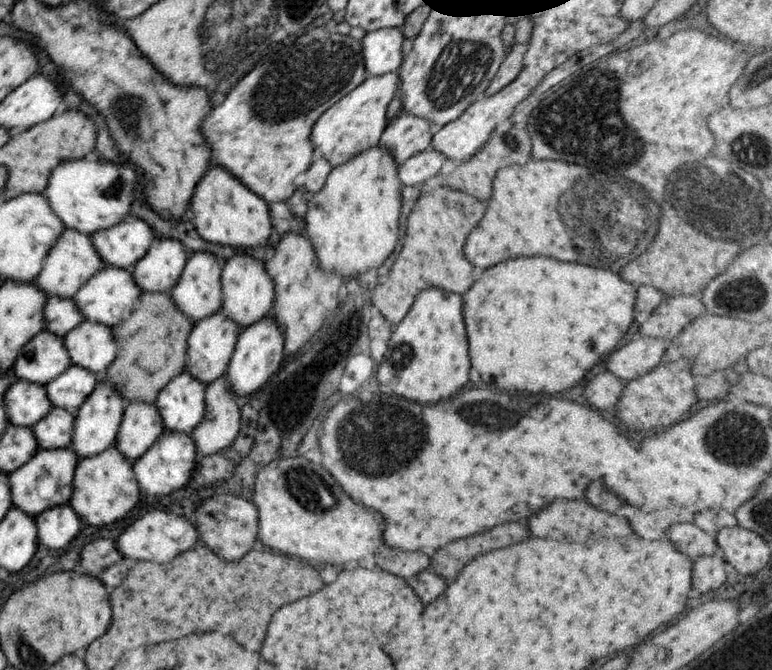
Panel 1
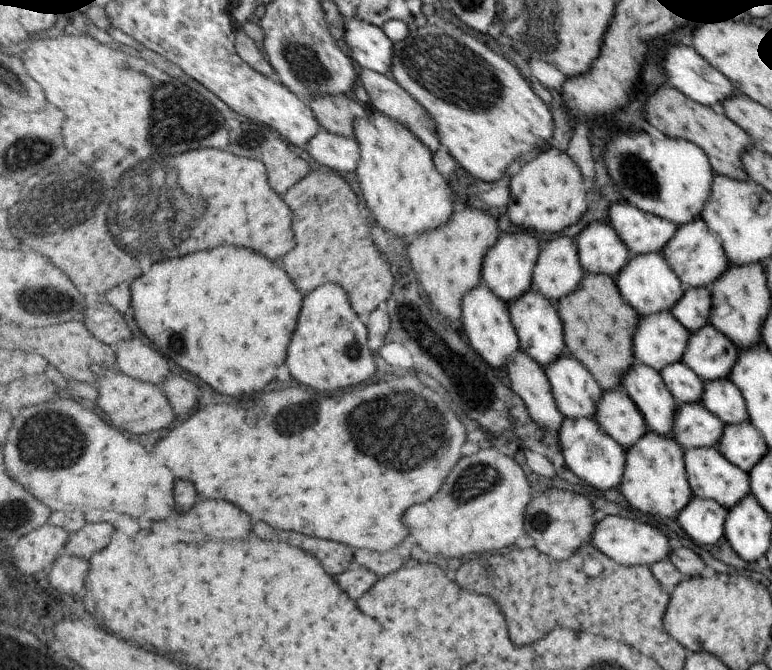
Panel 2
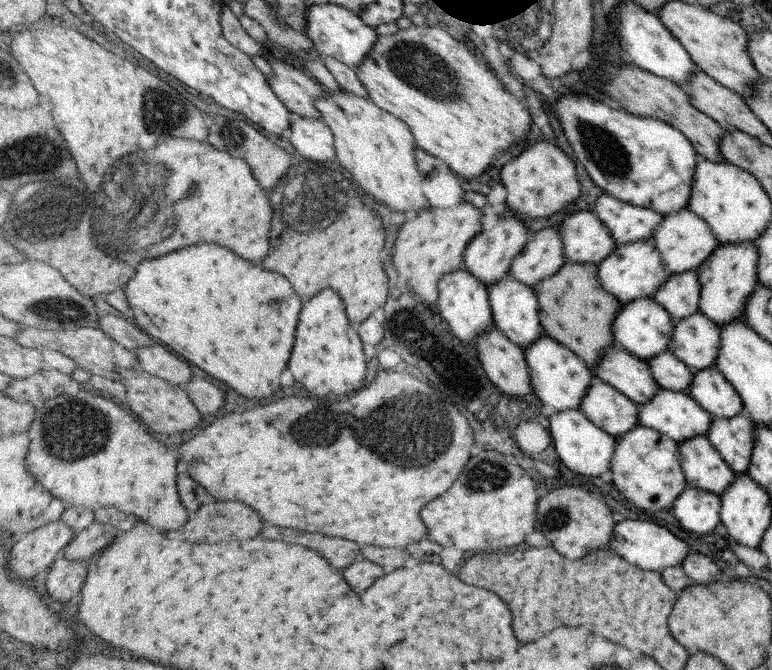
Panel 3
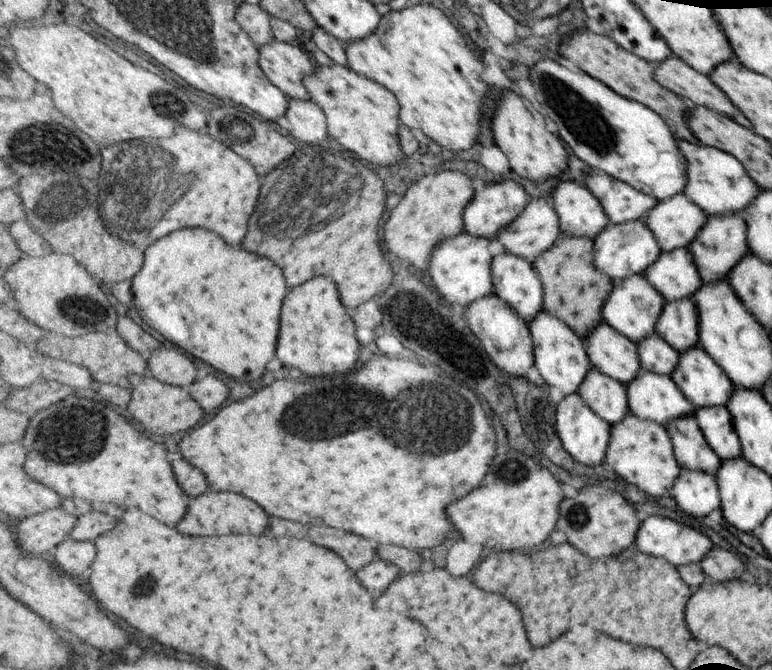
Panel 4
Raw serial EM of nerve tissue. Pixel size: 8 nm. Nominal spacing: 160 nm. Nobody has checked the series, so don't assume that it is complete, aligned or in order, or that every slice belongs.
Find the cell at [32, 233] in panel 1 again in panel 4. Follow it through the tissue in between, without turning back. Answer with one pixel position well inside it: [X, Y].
[716, 183]

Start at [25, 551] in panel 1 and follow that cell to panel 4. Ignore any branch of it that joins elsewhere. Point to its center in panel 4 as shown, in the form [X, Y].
[745, 495]

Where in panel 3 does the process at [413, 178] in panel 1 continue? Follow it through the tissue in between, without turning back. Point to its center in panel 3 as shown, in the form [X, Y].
[312, 139]

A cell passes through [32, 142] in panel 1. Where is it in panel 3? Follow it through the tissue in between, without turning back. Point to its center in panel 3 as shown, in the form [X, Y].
[643, 93]

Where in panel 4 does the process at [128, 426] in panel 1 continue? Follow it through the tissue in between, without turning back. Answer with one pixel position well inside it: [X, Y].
[608, 400]

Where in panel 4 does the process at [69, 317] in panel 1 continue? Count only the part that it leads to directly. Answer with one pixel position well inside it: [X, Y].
[672, 274]

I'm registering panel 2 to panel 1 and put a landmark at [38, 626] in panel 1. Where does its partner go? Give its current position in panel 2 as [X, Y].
[732, 626]

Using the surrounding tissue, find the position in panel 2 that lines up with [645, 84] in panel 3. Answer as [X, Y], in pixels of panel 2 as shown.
[646, 82]

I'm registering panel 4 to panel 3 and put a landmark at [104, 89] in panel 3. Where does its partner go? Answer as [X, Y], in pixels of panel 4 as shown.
[109, 86]

